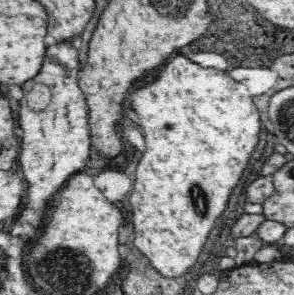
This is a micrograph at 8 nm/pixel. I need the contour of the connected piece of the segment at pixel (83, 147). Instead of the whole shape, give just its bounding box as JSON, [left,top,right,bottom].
[16,40,91,227]

